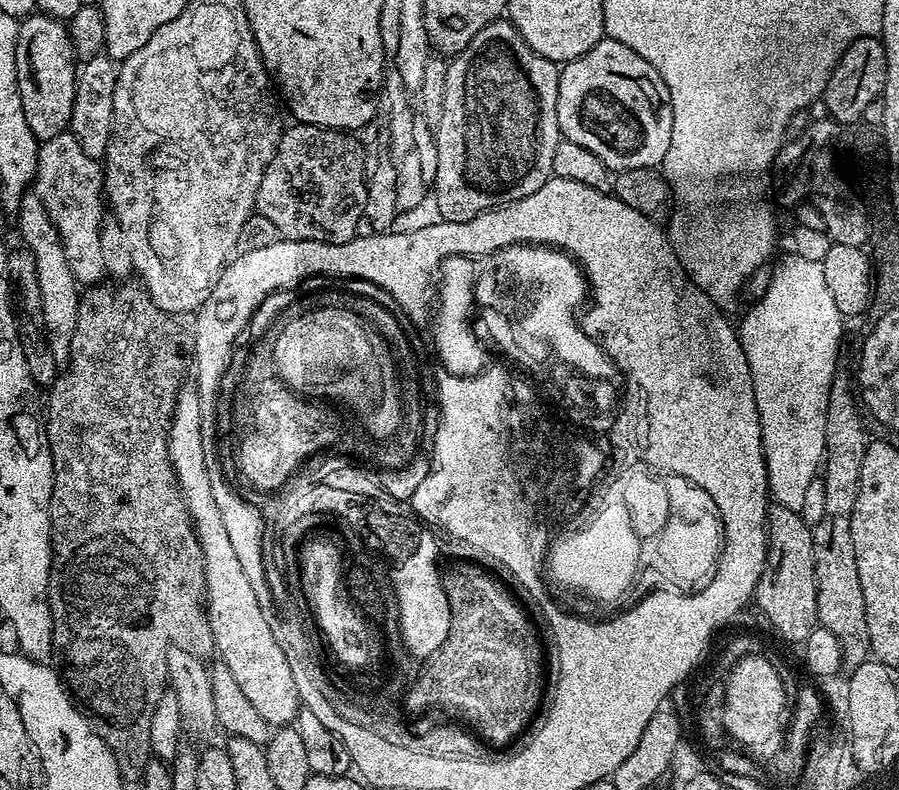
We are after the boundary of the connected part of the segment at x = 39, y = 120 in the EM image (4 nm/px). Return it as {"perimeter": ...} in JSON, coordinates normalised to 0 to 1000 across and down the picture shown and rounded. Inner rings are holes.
{"perimeter":[[[37,18],[21,27],[20,53],[18,54],[18,103],[20,119],[24,124],[24,144],[29,144],[29,159],[39,170],[41,178],[48,180],[65,170],[77,166],[82,139],[82,114],[87,77],[80,62],[80,49],[72,27],[61,25],[59,20]]]}

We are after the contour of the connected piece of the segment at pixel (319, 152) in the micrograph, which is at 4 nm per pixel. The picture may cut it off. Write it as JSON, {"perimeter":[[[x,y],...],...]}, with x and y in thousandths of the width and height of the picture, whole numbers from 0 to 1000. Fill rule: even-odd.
{"perimeter":[[[333,154],[313,166],[310,185],[297,208],[284,247],[284,267],[291,276],[309,286],[313,300],[318,304],[339,304],[359,309],[384,309],[395,304],[396,287],[402,286],[407,256],[408,216],[405,195],[399,182],[379,163],[356,162]]]}

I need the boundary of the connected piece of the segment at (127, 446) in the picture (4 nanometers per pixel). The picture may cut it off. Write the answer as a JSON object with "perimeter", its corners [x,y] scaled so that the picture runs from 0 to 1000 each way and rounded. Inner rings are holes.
{"perimeter":[[[133,357],[128,362],[130,365],[102,362],[89,375],[86,411],[82,416],[81,432],[78,434],[77,456],[70,470],[63,475],[57,491],[52,492],[51,496],[51,501],[53,501],[53,511],[51,506],[51,546],[53,548],[53,563],[58,571],[58,715],[56,716],[56,727],[53,728],[53,766],[56,767],[56,782],[58,784],[58,834],[67,852],[67,859],[71,862],[77,877],[108,913],[112,913],[117,905],[131,909],[131,911],[142,911],[142,909],[149,909],[149,904],[160,904],[158,911],[162,911],[162,904],[167,901],[167,896],[176,894],[176,884],[180,884],[180,878],[188,870],[187,849],[185,848],[185,828],[187,827],[189,816],[202,815],[206,818],[219,818],[218,815],[227,814],[231,818],[236,815],[236,803],[231,799],[231,776],[227,757],[227,703],[222,695],[222,684],[218,678],[218,671],[214,666],[214,657],[209,653],[209,647],[205,644],[204,633],[200,632],[200,620],[196,615],[196,601],[191,594],[189,580],[187,578],[187,542],[191,537],[191,520],[196,513],[196,499],[199,496],[201,486],[206,485],[207,476],[205,476],[205,470],[208,466],[210,470],[210,452],[215,449],[218,438],[218,401],[212,395],[186,395],[176,387],[171,387],[167,372],[155,358]]]}

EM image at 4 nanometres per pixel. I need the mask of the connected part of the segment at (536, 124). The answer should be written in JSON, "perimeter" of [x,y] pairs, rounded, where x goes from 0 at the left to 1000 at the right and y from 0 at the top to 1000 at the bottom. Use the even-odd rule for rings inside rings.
{"perimeter":[[[564,23],[551,25],[545,33],[532,38],[527,48],[509,70],[502,72],[498,92],[496,94],[496,124],[492,124],[489,135],[489,153],[483,159],[487,187],[487,215],[485,228],[478,233],[479,242],[487,251],[487,266],[492,266],[494,281],[518,281],[546,263],[555,263],[557,258],[566,258],[576,251],[585,251],[585,246],[594,246],[594,241],[603,241],[603,235],[614,223],[614,206],[616,205],[616,185],[625,176],[621,159],[621,104],[623,103],[623,86],[614,76],[603,73],[576,43],[570,27]]]}

